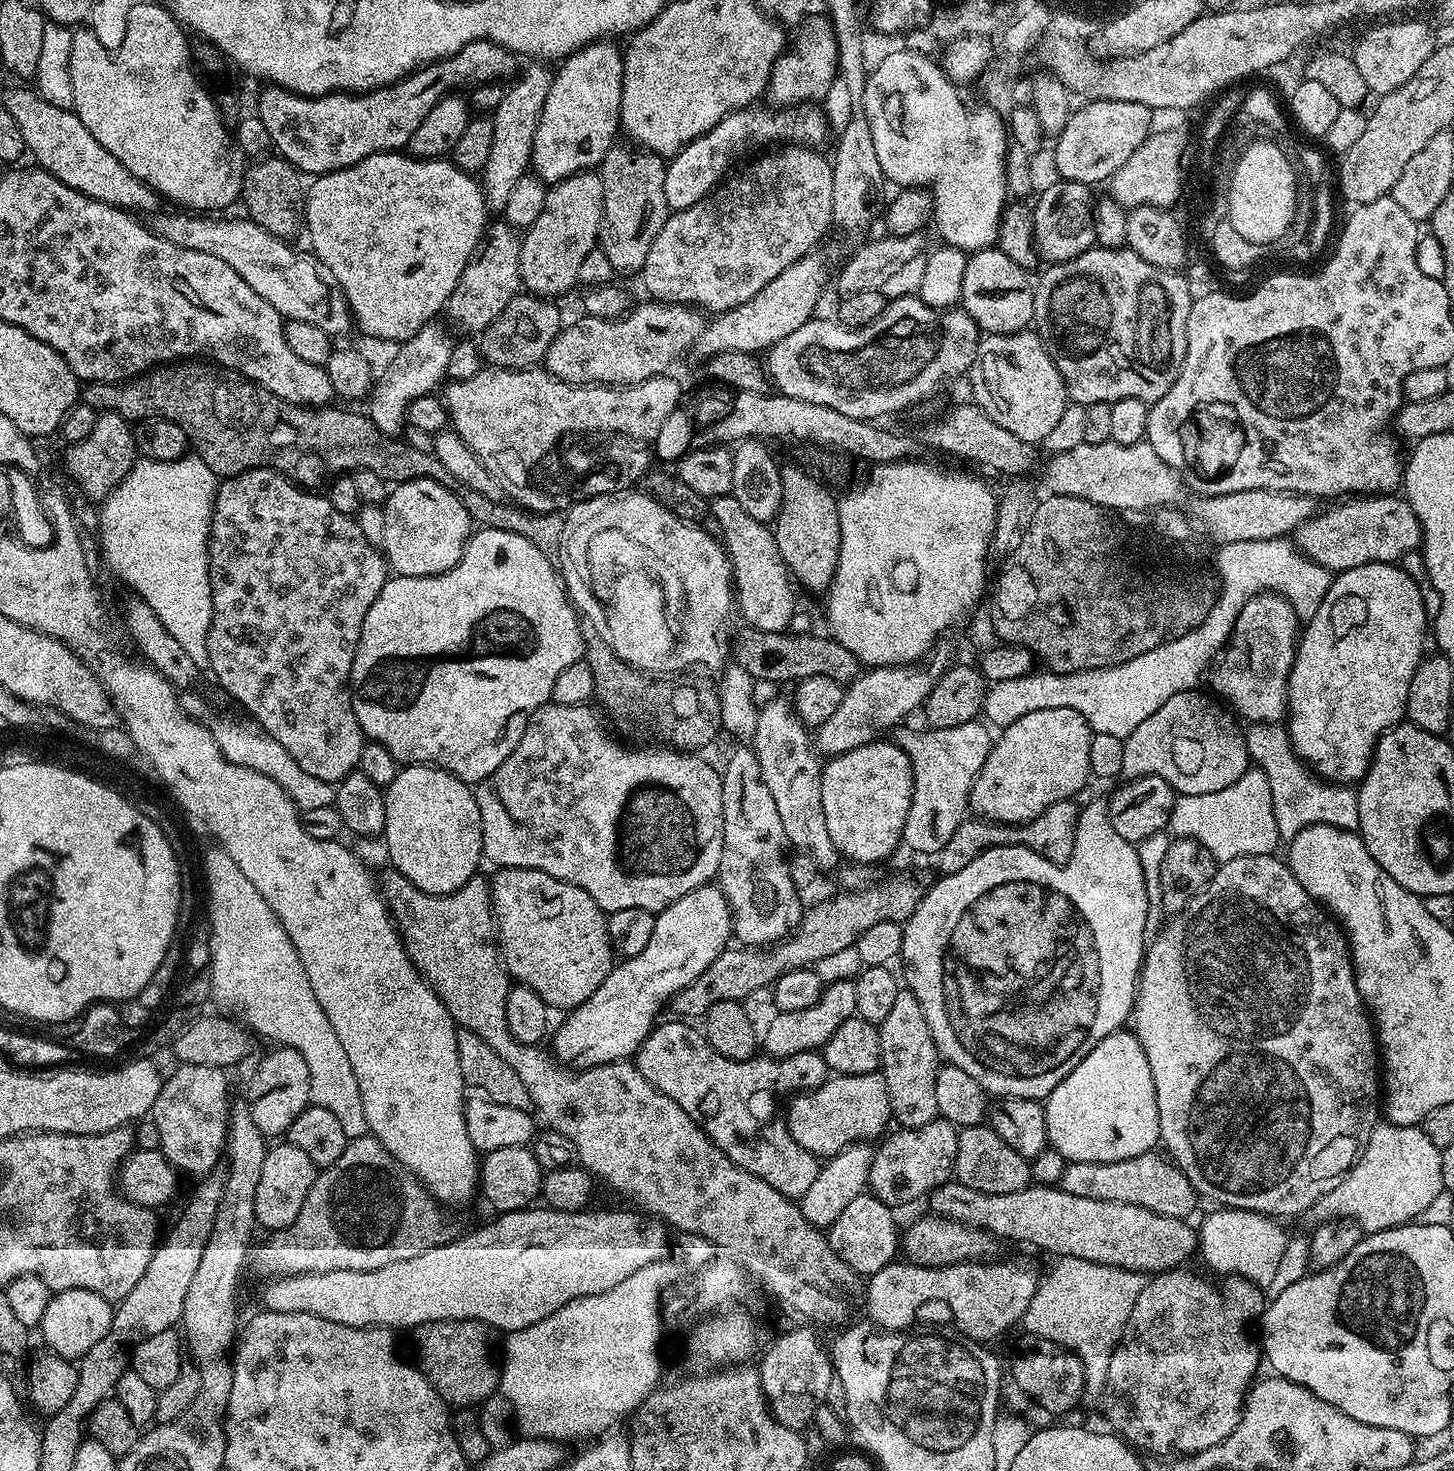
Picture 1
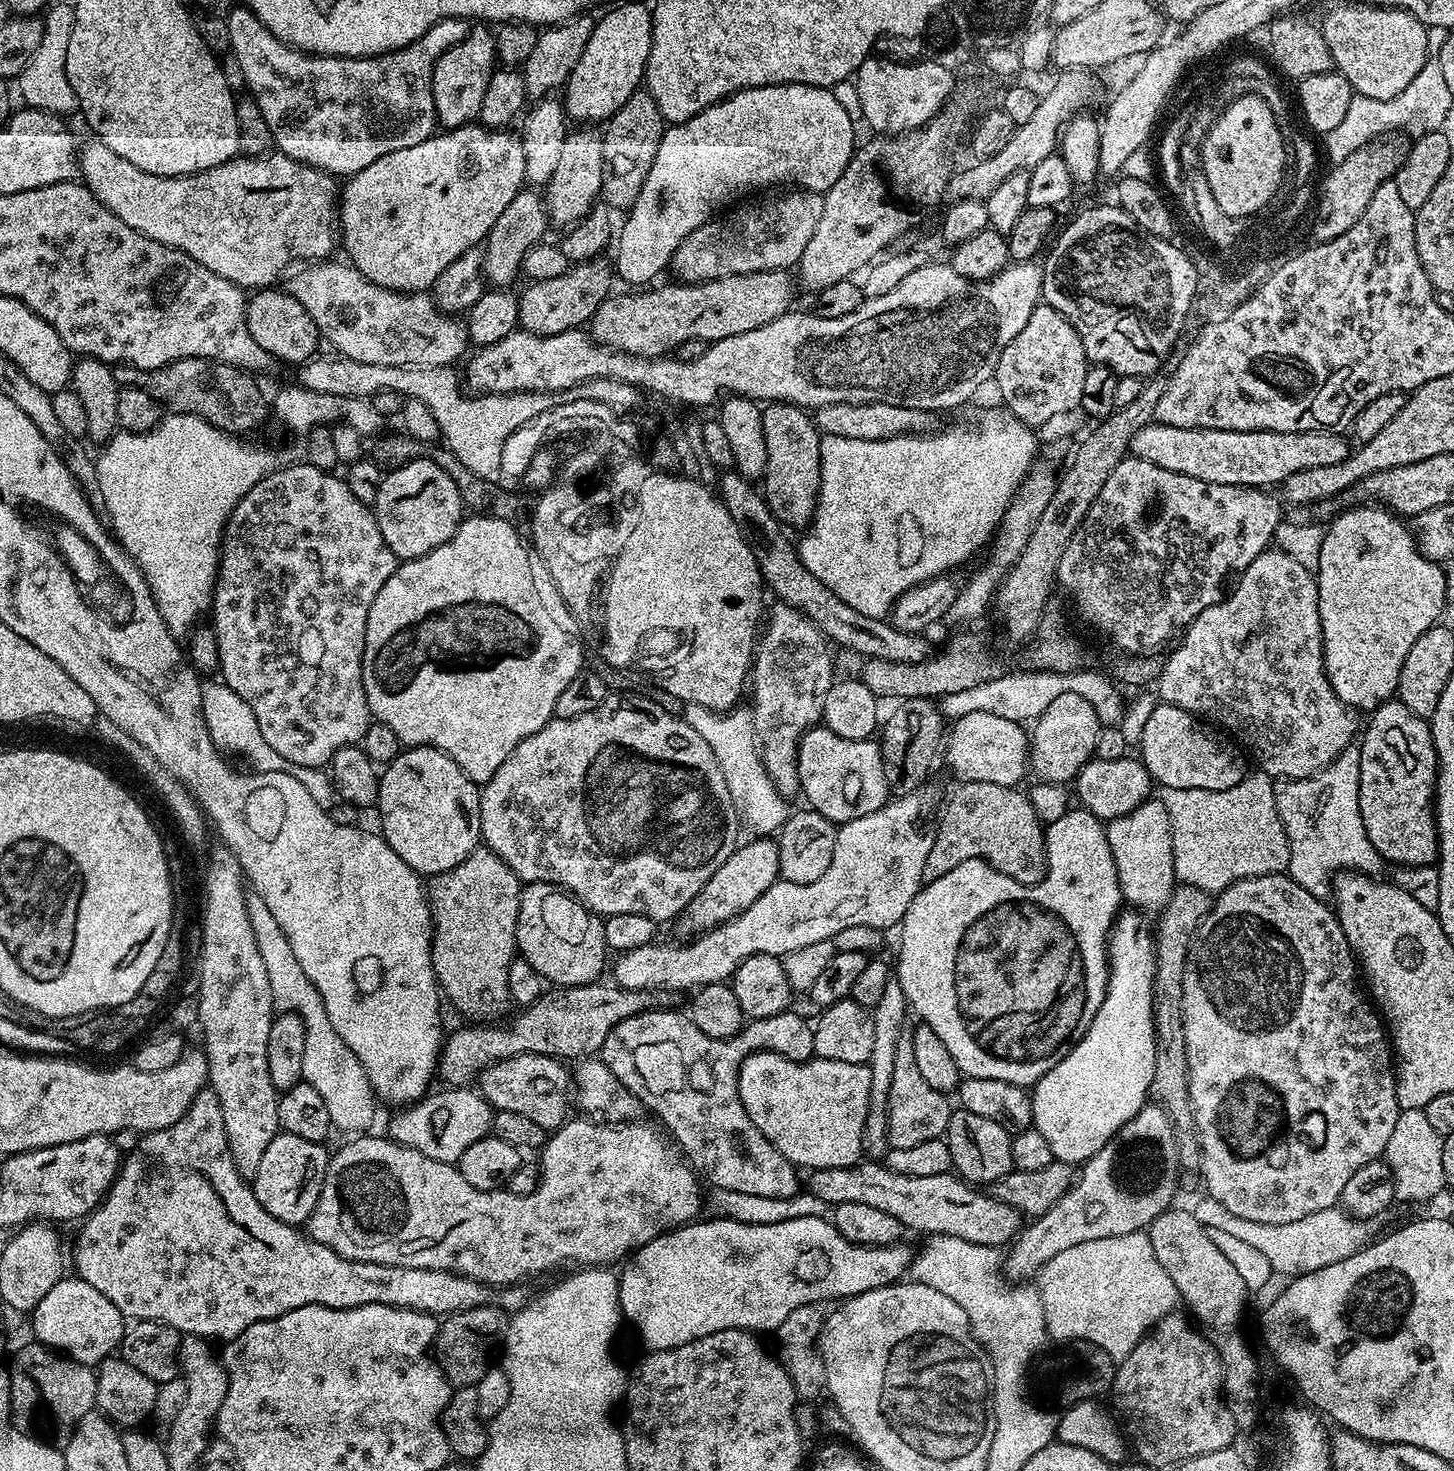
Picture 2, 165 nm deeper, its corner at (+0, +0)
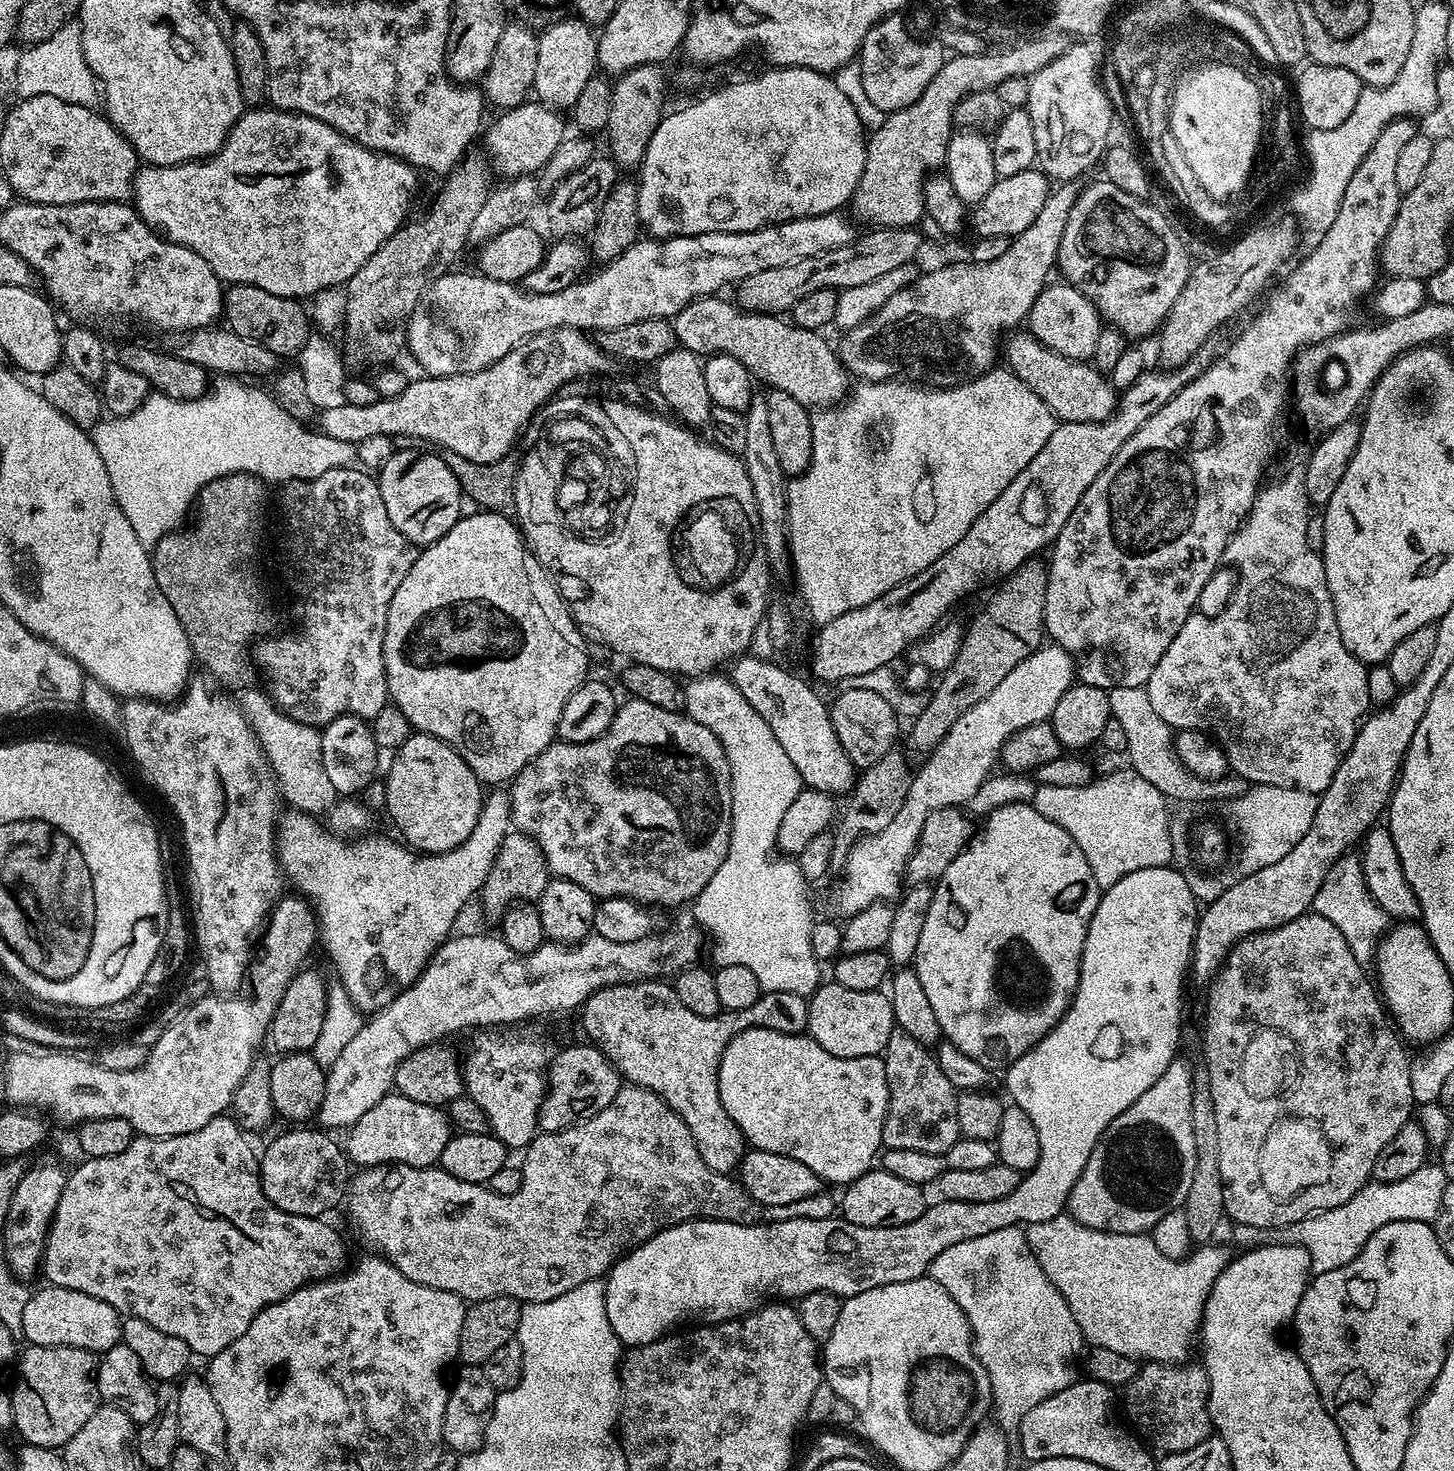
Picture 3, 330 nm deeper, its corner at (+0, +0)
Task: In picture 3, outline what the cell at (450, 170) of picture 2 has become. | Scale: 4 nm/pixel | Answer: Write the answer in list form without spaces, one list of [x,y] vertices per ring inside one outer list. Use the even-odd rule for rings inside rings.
[[[525,102],[501,111],[497,116],[500,117],[489,128],[487,125],[483,129],[482,140],[484,136],[485,148],[483,151],[493,169],[499,175],[501,172],[501,177],[504,178],[539,173],[550,158],[550,154],[558,150],[566,135],[564,120],[560,117],[563,115],[543,102]]]

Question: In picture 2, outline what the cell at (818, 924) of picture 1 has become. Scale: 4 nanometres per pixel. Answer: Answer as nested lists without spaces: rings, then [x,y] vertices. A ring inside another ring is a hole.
[[[615,982],[604,983],[579,984],[573,988],[556,986],[545,991],[533,1004],[517,1011],[520,1013],[505,1028],[499,1028],[501,1025],[496,1022],[476,1022],[458,1029],[453,1036],[451,1033],[440,1050],[439,1079],[444,1079],[445,1085],[463,1088],[471,1085],[492,1064],[527,1052],[554,1056],[565,1062],[592,1058],[599,1053],[606,1042],[606,1034],[610,1034],[618,1022],[651,1008],[670,1008],[677,1003],[677,993],[666,988],[630,990]]]

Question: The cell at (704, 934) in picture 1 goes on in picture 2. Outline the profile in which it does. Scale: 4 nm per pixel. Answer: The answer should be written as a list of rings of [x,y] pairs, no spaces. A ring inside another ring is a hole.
[[[752,838],[749,844],[741,843],[730,854],[730,858],[726,858],[726,862],[714,870],[714,878],[710,878],[710,882],[706,882],[706,886],[702,886],[702,890],[689,902],[678,924],[691,934],[699,934],[733,920],[750,910],[750,906],[754,906],[754,902],[758,902],[758,898],[770,890],[770,886],[778,879],[778,870],[779,846],[775,839]]]

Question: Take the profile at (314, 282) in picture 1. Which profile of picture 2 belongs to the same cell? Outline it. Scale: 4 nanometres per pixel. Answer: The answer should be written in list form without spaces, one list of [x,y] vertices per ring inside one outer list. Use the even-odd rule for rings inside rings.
[[[336,258],[308,262],[287,277],[286,291],[302,302],[306,314],[314,318],[321,337],[333,344],[335,351],[354,362],[370,362],[378,366],[442,366],[455,365],[456,359],[470,348],[465,321],[441,312],[439,304],[427,291],[395,292],[370,282],[351,263],[339,264]]]

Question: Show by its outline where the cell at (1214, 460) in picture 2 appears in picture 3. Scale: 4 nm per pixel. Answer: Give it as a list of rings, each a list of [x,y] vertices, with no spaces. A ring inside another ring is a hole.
[[[1027,330],[1013,331],[1003,341],[1002,356],[1003,359],[1004,356],[1008,359],[1007,371],[1026,382],[1026,386],[1030,386],[1030,390],[1034,390],[1034,394],[1038,394],[1038,398],[1046,402],[1057,421],[1098,422],[1107,418],[1116,406],[1117,397],[1105,373],[1099,372],[1091,363],[1050,350],[1042,342],[1035,340]]]

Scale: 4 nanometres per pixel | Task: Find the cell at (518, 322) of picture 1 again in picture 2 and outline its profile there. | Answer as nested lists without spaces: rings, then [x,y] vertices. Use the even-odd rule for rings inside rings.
[[[599,255],[593,260],[585,260],[582,264],[569,267],[568,272],[558,278],[529,283],[529,288],[524,293],[521,291],[518,296],[519,327],[530,334],[549,336],[587,325],[598,310],[598,306],[602,306],[602,302],[607,300],[613,291],[614,268],[604,259],[603,255]]]

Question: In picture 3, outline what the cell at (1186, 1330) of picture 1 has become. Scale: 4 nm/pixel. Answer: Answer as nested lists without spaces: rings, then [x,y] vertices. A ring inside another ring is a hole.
[[[1181,1362],[1175,1366],[1145,1363],[1123,1389],[1124,1408],[1132,1419],[1131,1427],[1157,1453],[1185,1452],[1213,1435],[1208,1413],[1208,1375],[1199,1363],[1192,1363]]]

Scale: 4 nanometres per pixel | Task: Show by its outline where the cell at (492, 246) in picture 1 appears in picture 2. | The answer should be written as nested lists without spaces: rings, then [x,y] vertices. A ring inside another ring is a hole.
[[[536,190],[520,191],[510,201],[510,206],[506,206],[502,214],[498,214],[498,222],[494,222],[494,226],[488,231],[487,241],[482,248],[485,281],[492,286],[512,286],[516,275],[521,275],[527,252],[545,239],[544,231],[547,228],[550,228],[550,221],[543,195]]]

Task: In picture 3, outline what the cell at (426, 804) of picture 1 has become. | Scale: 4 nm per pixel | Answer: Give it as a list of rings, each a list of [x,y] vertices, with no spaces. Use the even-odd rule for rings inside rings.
[[[416,732],[406,742],[402,742],[402,746],[395,749],[393,756],[396,757],[393,758],[385,779],[385,809],[386,815],[396,823],[397,830],[401,832],[399,835],[403,843],[420,854],[449,852],[462,846],[462,842],[470,838],[478,822],[485,798],[480,779],[472,773],[467,762],[446,742],[424,732]]]

